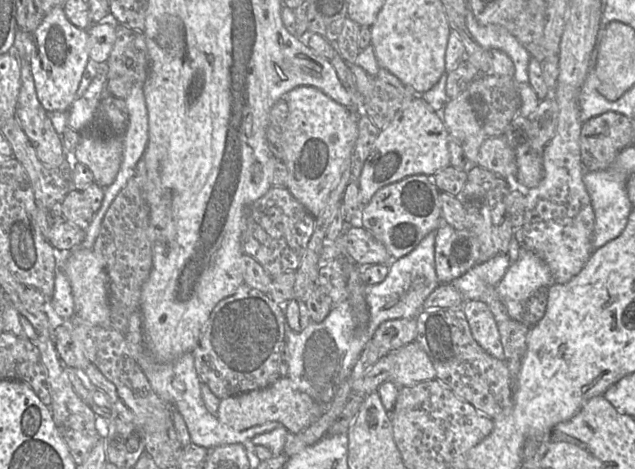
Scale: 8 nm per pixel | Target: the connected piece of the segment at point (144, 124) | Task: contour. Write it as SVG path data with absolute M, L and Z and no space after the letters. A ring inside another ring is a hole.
M133 87L128 96L125 98L125 104L128 111L128 123L127 129L122 136L123 139L123 156L119 172L114 182L107 188L104 188L104 197L100 209L95 213L90 225L85 230L85 239L81 247L91 248L96 237L99 234L100 226L103 217L111 205L117 194L125 187L130 178L135 175L136 166L142 159L143 154L146 150L148 139L149 139L149 119L148 110L145 102L145 97L142 87Z

